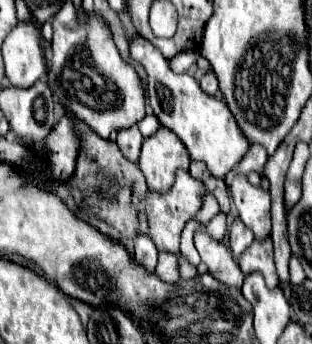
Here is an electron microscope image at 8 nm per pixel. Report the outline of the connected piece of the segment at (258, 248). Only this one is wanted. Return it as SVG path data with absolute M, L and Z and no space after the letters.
M267 236L263 240L255 240L245 254L239 258L239 268L243 274L261 272L267 280L269 288L275 288L279 284L277 272L275 272L275 260L273 260L273 240Z

